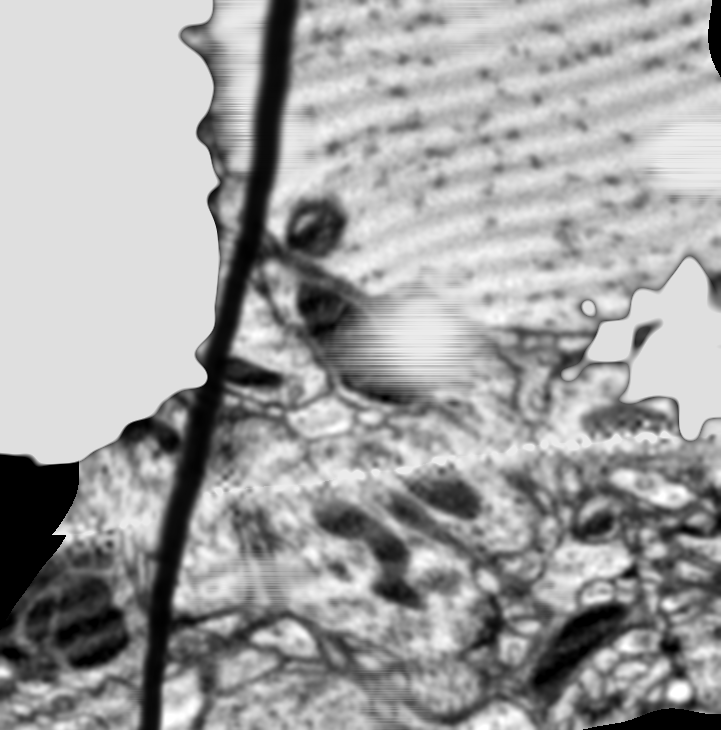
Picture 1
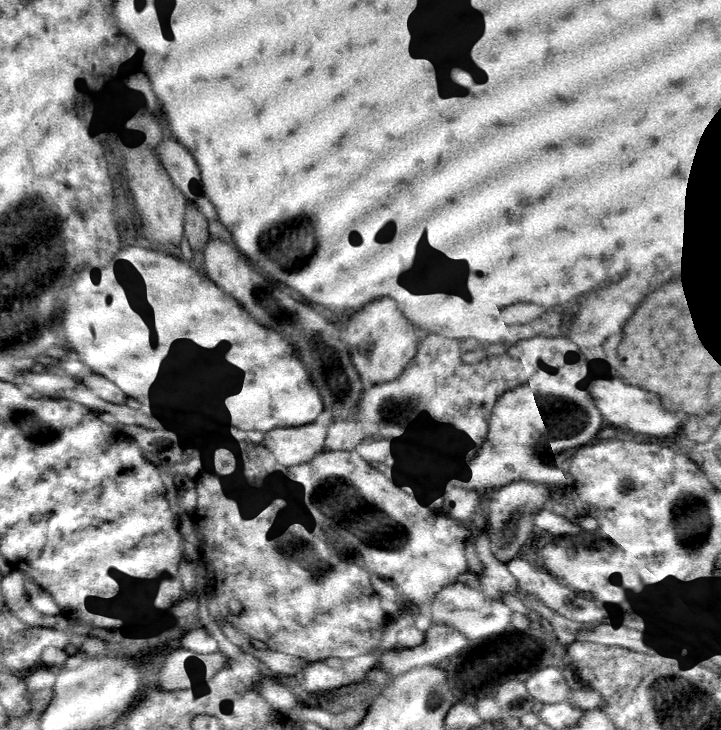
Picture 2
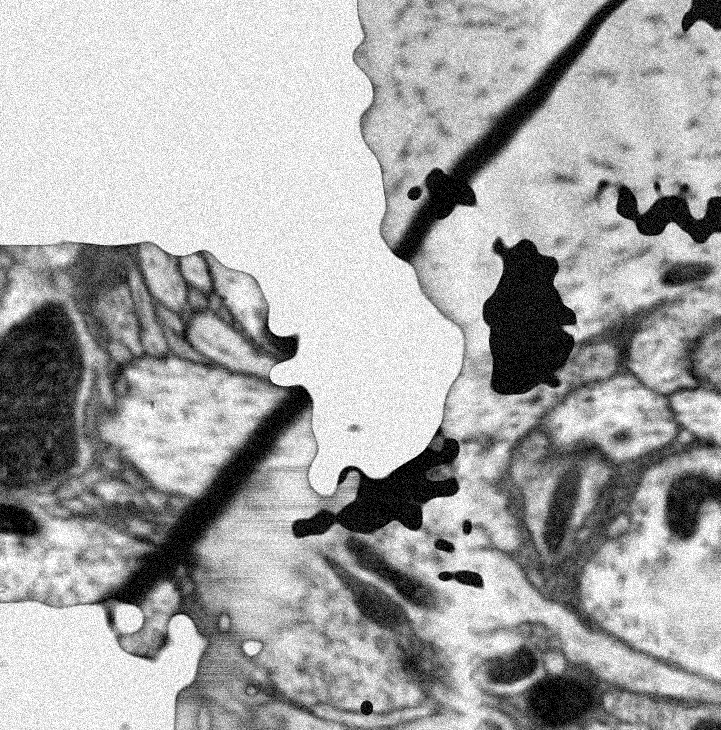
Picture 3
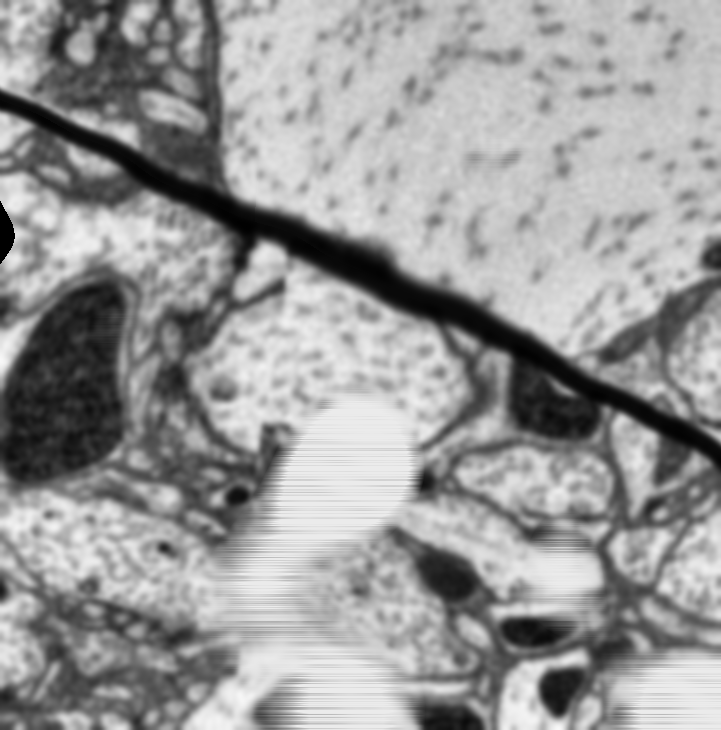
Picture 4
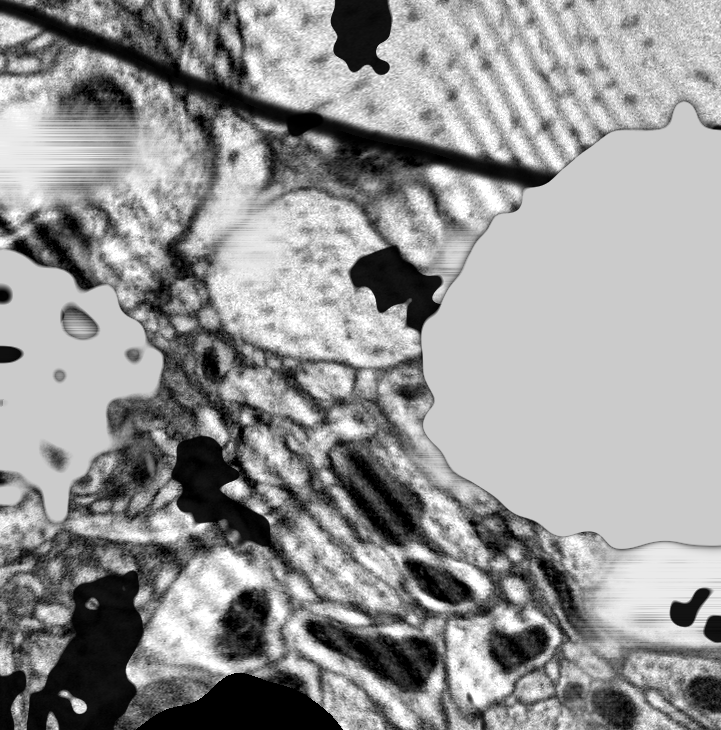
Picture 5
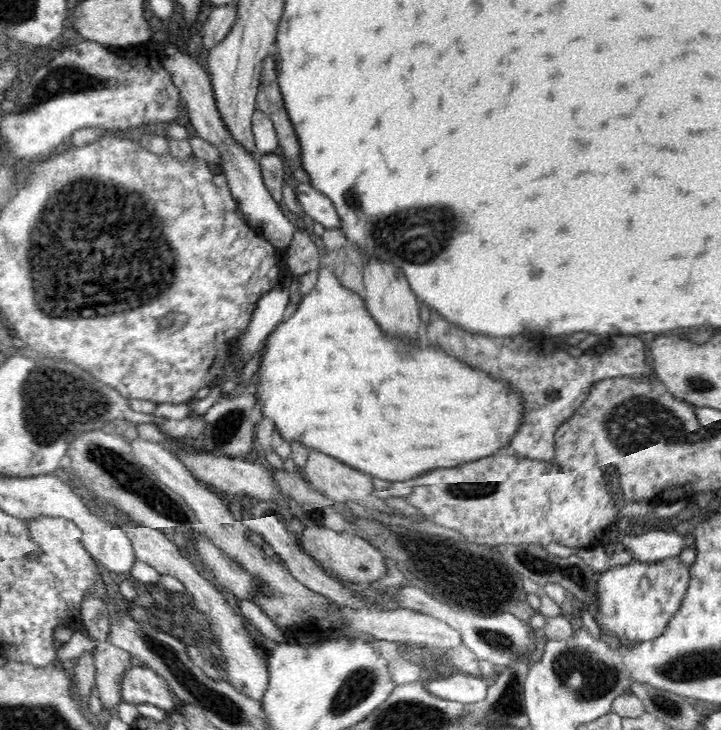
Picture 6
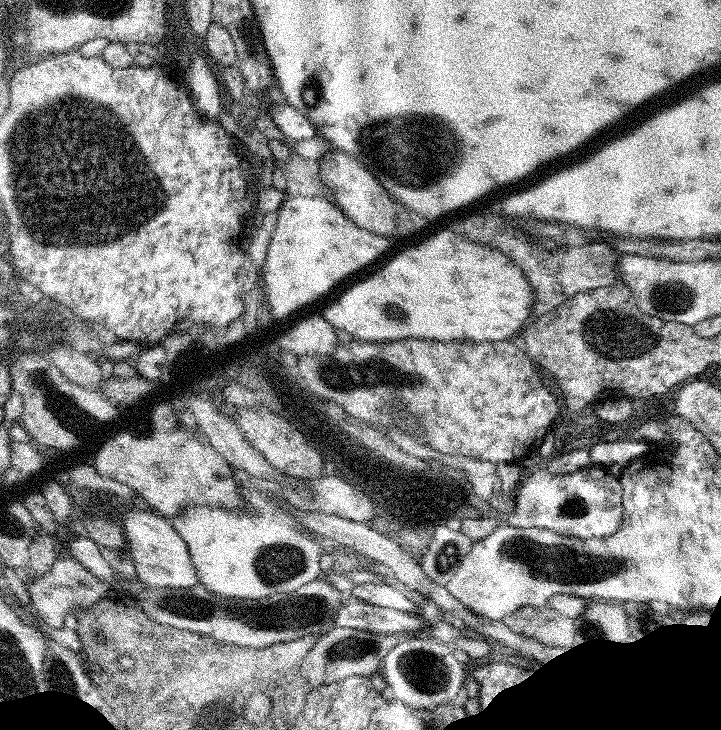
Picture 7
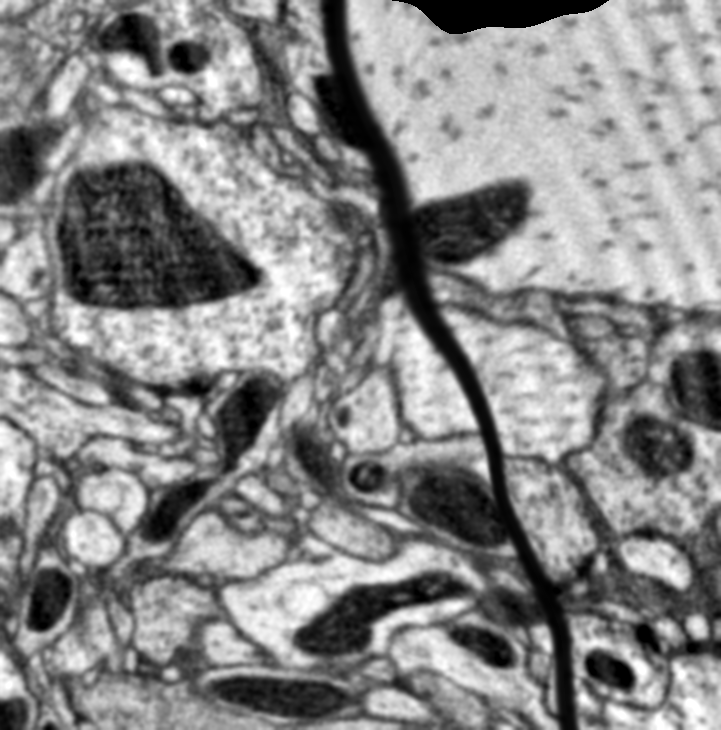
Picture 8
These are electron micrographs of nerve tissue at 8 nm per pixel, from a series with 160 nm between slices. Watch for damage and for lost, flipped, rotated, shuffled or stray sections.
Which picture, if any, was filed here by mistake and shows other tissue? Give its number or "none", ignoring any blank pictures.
none

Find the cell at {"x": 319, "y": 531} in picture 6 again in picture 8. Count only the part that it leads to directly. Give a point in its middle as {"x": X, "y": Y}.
{"x": 348, "y": 532}

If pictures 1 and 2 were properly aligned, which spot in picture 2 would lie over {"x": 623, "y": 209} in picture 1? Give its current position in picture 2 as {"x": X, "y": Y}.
{"x": 560, "y": 174}

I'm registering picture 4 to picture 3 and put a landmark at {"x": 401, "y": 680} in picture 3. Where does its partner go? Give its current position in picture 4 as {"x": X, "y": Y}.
{"x": 466, "y": 642}

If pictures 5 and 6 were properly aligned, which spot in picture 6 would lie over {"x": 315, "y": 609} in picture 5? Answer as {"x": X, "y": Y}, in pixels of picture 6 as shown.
{"x": 404, "y": 699}

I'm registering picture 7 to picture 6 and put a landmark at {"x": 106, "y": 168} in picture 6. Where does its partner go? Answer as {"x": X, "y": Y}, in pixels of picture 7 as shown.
{"x": 81, "y": 77}

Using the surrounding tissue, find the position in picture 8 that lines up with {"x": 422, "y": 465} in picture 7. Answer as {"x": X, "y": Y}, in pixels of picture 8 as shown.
{"x": 481, "y": 557}

